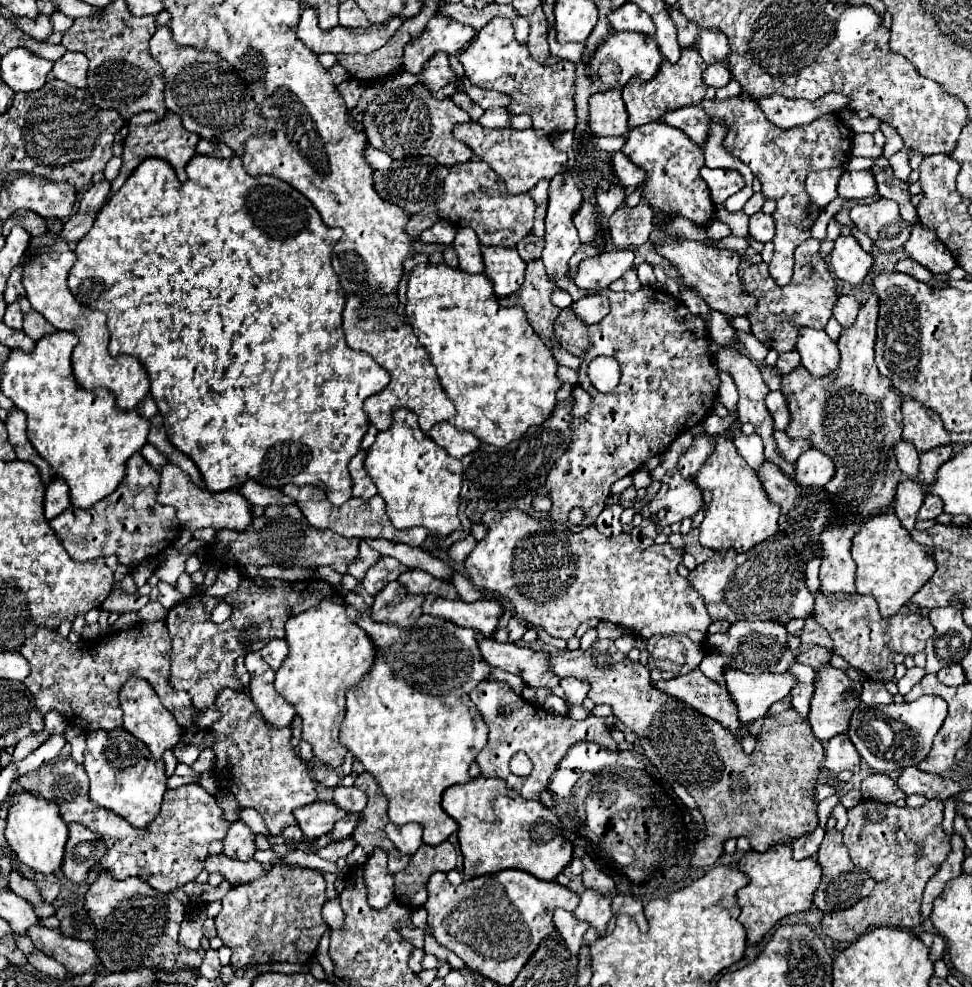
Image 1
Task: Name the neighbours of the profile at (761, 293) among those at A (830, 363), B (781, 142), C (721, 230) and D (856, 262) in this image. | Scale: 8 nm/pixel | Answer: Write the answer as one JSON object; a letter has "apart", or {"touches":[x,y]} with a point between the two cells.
{"A":{"touches":[803,328]},"B":{"touches":[793,267]},"C":"apart","D":{"touches":[833,273]}}

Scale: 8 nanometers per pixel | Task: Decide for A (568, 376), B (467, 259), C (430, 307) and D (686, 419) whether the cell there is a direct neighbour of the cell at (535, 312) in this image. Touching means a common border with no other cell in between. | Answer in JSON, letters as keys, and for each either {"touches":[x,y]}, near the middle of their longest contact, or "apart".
{"A":{"touches":[567,367]},"B":"apart","C":{"touches":[531,326]},"D":{"touches":[573,354]}}

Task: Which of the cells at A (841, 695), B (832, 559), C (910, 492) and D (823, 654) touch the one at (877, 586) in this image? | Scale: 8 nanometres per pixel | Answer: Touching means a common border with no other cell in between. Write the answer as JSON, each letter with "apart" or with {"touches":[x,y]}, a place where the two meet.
{"A":"apart","B":{"touches":[852,557]},"C":{"touches":[901,523]},"D":"apart"}

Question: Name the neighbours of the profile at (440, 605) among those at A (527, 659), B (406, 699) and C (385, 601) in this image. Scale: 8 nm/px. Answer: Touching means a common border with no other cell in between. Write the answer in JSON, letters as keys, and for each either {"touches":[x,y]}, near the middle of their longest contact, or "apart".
{"A":{"touches":[484,637]},"B":{"touches":[452,621]},"C":{"touches":[423,603]}}

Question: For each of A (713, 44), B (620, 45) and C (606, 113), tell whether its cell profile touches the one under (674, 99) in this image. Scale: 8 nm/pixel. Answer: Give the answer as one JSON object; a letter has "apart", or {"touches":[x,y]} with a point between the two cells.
{"A":{"touches":[700,56]},"B":{"touches":[645,81]},"C":{"touches":[625,108]}}

